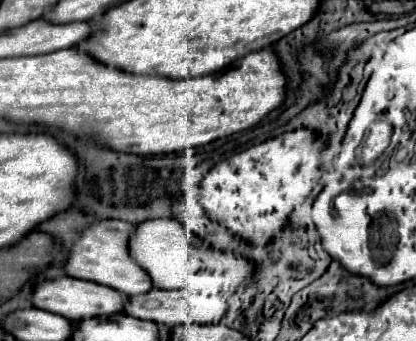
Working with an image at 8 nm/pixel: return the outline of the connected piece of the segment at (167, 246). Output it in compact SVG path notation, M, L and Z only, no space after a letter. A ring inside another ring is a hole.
M153 219L139 223L131 239L133 259L149 273L159 289L199 289L215 295L245 287L253 275L253 263L229 251L217 251L207 241L189 233L179 219Z

